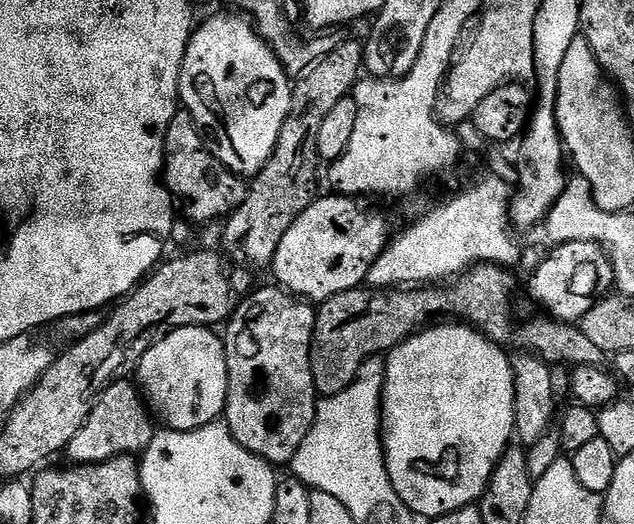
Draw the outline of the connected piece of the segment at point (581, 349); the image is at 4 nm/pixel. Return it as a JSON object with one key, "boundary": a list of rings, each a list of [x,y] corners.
{"boundary":[[[485,263],[473,265],[468,272],[461,273],[443,287],[361,287],[342,291],[319,302],[310,351],[310,367],[317,394],[333,397],[338,395],[338,391],[346,391],[371,357],[391,353],[401,341],[425,328],[436,319],[431,317],[439,313],[444,316],[441,318],[455,319],[472,326],[498,346],[516,344],[520,348],[517,350],[527,351],[553,367],[601,367],[605,364],[606,354],[598,351],[598,347],[594,347],[591,339],[586,339],[584,332],[575,324],[540,315],[525,329],[516,329],[512,333],[512,296],[516,293],[516,281],[508,273],[511,272],[505,266]]]}

